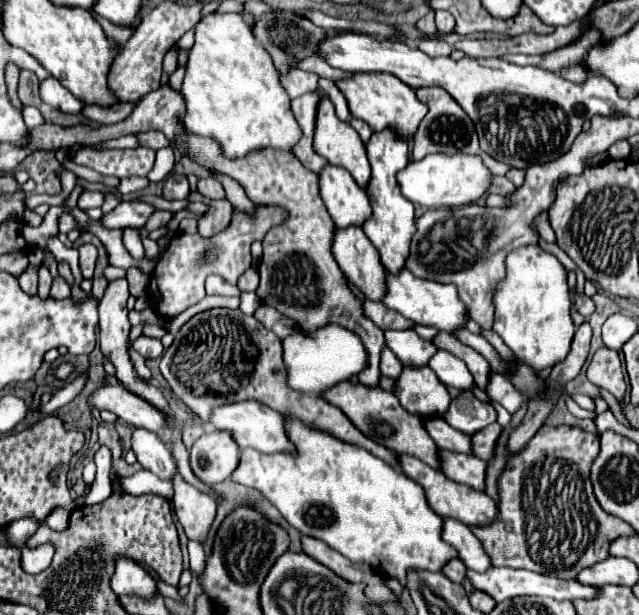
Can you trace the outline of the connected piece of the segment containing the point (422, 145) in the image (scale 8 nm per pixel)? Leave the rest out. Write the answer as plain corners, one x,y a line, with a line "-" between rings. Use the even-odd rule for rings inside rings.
421,87
415,91
417,93
417,99
421,103
425,103
429,107
427,115
423,117
421,125
417,127
415,131
415,145
413,145
413,159
419,161
423,159
425,155
429,153
447,153
447,155
453,155
453,153
467,153
467,155
479,155
485,165
491,169
493,175
505,175
509,165
505,163
499,163
497,159
493,159
491,155
487,155
485,151
481,151
479,147
479,139
477,139
477,133
475,133
475,127
473,127
473,121
467,117
467,113
449,97
447,91
439,89
439,87

